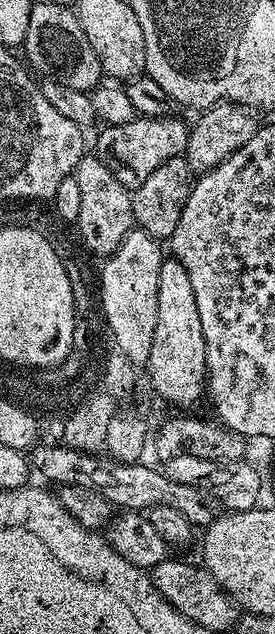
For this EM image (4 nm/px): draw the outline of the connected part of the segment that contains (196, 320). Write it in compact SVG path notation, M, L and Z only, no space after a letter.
M167 257L160 264L160 292L156 296L156 332L152 336L152 352L148 363L150 382L166 402L178 408L190 408L193 402L203 401L206 384L206 357L204 356L204 328L200 328L200 308L196 308L196 292L188 280L188 268L174 257Z

